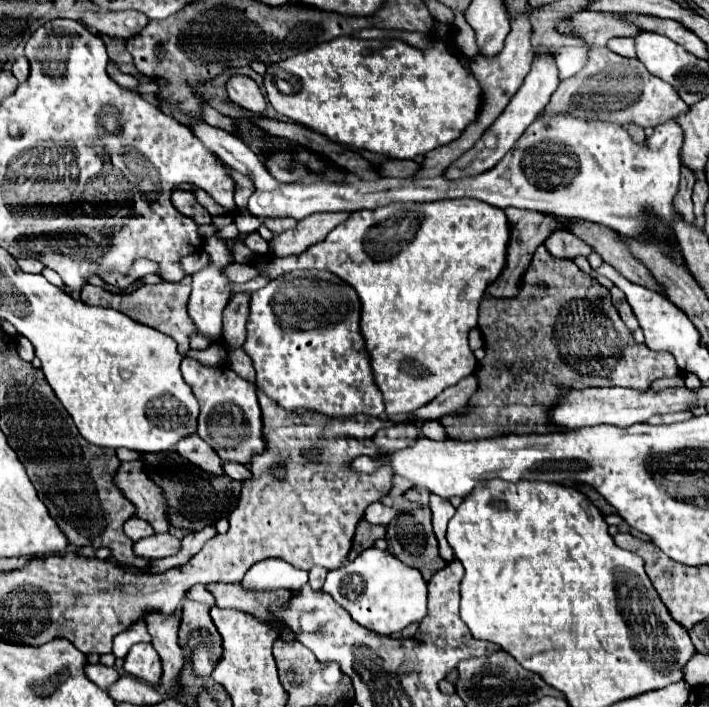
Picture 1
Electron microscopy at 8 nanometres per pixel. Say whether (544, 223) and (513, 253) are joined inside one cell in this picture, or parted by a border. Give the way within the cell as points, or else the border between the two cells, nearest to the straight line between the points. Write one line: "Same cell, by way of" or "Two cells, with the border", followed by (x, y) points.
Same cell, by way of (536, 238)

